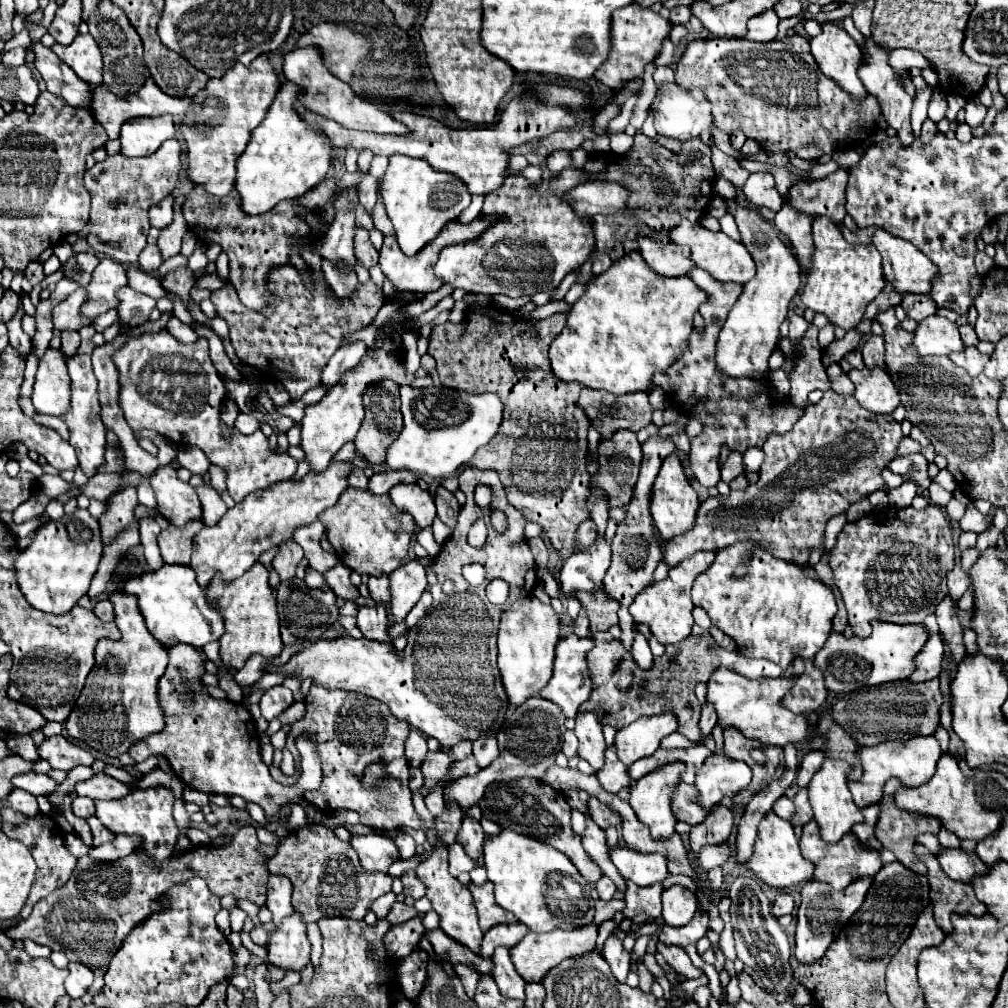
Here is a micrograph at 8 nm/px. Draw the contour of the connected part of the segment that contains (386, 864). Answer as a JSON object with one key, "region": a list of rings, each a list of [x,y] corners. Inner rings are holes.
{"region":[[[354,835],[352,847],[356,849],[360,863],[368,871],[384,871],[388,873],[390,865],[400,861],[400,851],[394,839],[384,835]]]}

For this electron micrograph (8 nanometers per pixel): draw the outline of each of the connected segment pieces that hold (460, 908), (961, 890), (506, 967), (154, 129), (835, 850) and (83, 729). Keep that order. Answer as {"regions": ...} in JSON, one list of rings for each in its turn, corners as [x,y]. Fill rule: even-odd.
{"regions":[[[[436,843],[432,855],[416,869],[418,877],[426,885],[426,897],[432,901],[434,911],[440,915],[440,929],[450,937],[456,939],[456,943],[464,943],[470,951],[476,951],[480,955],[480,943],[482,943],[482,931],[478,927],[476,909],[472,903],[472,895],[468,893],[468,887],[462,885],[456,877],[448,873],[448,849],[444,843]]],[[[916,843],[914,853],[928,867],[926,877],[930,883],[930,901],[934,907],[934,919],[940,927],[950,925],[950,921],[942,921],[942,913],[964,915],[970,913],[980,916],[987,912],[987,907],[976,899],[974,889],[970,885],[962,885],[962,883],[948,879],[948,875],[944,875],[944,871],[942,871],[938,859],[924,845]]],[[[498,947],[492,955],[492,979],[500,987],[500,993],[510,999],[524,999],[524,987],[526,981],[516,973],[512,961],[510,961],[510,949]]],[[[140,117],[130,119],[122,127],[122,155],[124,157],[146,157],[152,155],[166,139],[176,135],[176,127],[168,117]]],[[[814,821],[804,825],[804,833],[802,833],[802,839],[800,839],[800,849],[804,853],[804,859],[814,863],[812,879],[820,881],[820,883],[828,883],[838,891],[848,887],[858,877],[874,877],[876,871],[880,871],[880,867],[882,867],[880,853],[870,851],[864,845],[860,845],[860,841],[852,833],[846,833],[838,843],[824,843]]],[[[112,581],[112,583],[116,585],[116,591],[110,595],[110,601],[114,603],[116,625],[122,633],[122,639],[120,641],[108,641],[108,639],[98,641],[96,665],[90,671],[80,697],[76,699],[76,705],[72,707],[72,713],[68,715],[66,731],[72,739],[84,741],[88,747],[92,747],[108,757],[118,759],[122,753],[128,751],[128,747],[132,747],[132,743],[138,743],[140,739],[146,739],[146,735],[152,735],[152,733],[164,729],[164,709],[160,707],[160,703],[156,699],[156,687],[158,687],[158,679],[164,675],[164,669],[168,665],[168,653],[166,653],[166,647],[160,645],[146,629],[144,619],[138,611],[136,597],[122,595],[118,591],[122,581]]]]}

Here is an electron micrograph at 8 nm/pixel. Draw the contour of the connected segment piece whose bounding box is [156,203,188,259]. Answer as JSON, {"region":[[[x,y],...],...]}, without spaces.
{"region":[[[174,203],[174,221],[172,225],[164,227],[158,235],[156,245],[160,247],[162,259],[170,259],[176,253],[180,253],[180,241],[188,233],[188,223],[186,221],[176,221],[176,203]]]}

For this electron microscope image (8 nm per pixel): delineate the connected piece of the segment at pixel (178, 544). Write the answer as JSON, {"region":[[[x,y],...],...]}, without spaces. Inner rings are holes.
{"region":[[[196,521],[188,523],[184,529],[170,525],[170,529],[158,537],[158,545],[160,545],[160,553],[162,553],[164,563],[190,565],[192,539],[200,531],[200,527],[202,527],[202,523],[196,523]]]}

